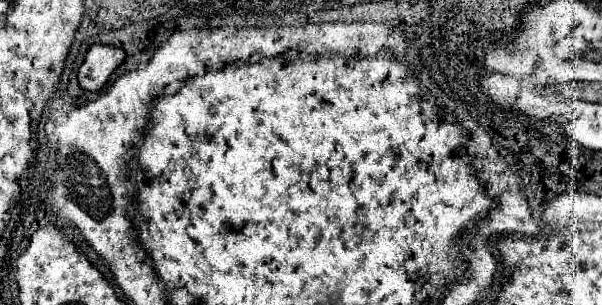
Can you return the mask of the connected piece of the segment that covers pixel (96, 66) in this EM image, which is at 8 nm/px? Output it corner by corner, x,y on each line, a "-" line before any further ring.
94,44
88,54
86,54
86,60
84,64
80,66
80,72
78,72
78,82
84,90
100,90
110,74
124,62
126,54
122,48
116,48
116,46
106,46
106,44

